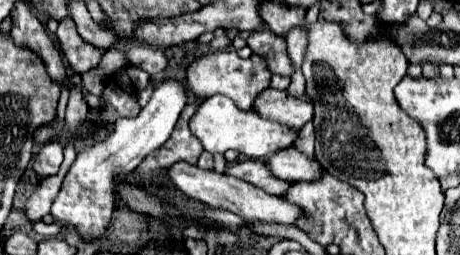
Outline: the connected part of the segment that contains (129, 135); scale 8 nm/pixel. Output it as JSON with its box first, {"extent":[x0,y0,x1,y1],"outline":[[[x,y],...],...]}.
{"extent":[52,81,186,239],"outline":[[[166,81],[154,89],[150,103],[140,111],[138,117],[116,119],[110,133],[92,147],[86,147],[78,153],[74,165],[64,177],[62,189],[52,203],[52,217],[76,225],[84,239],[94,239],[104,233],[108,227],[112,209],[114,209],[114,183],[120,177],[126,177],[128,171],[134,171],[148,153],[158,149],[172,135],[180,111],[186,105],[186,89],[178,81]]]}

